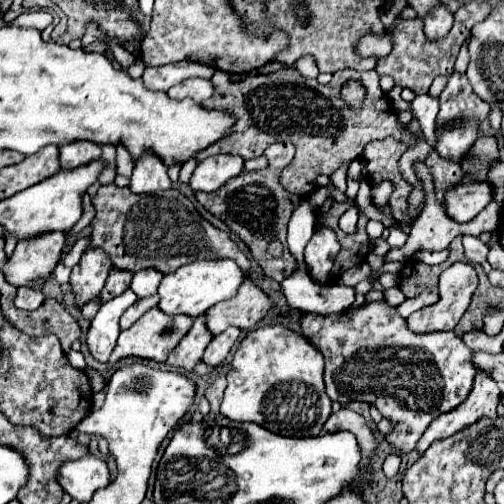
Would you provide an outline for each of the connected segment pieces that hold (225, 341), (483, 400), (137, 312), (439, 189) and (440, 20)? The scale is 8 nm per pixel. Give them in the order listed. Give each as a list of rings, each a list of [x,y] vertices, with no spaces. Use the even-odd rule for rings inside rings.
[[[230,326],[230,328],[226,328],[222,334],[216,334],[216,336],[212,338],[212,342],[208,344],[202,360],[204,360],[206,364],[212,364],[212,366],[220,364],[220,362],[228,356],[228,352],[232,350],[232,346],[238,342],[240,332],[242,332],[240,328]]]
[[[478,372],[476,378],[474,378],[474,386],[472,386],[468,398],[460,406],[456,406],[454,410],[438,414],[430,422],[430,426],[426,428],[422,438],[418,440],[416,450],[420,454],[424,454],[426,448],[434,440],[448,438],[454,432],[460,432],[462,428],[466,428],[468,424],[472,424],[474,420],[480,420],[484,416],[494,418],[496,416],[498,400],[500,400],[498,382],[488,372]]]
[[[158,294],[138,300],[136,304],[132,304],[132,306],[122,314],[122,318],[120,318],[120,328],[130,328],[146,310],[150,310],[150,308],[156,306],[156,304],[158,304]]]
[[[432,152],[426,158],[426,166],[432,174],[432,182],[434,182],[434,190],[436,190],[436,198],[438,202],[444,206],[444,194],[452,188],[456,188],[462,182],[462,170],[458,164],[444,160],[438,152]]]
[[[440,4],[434,10],[430,10],[424,16],[424,34],[426,34],[426,38],[432,40],[432,42],[442,40],[452,28],[452,22],[454,22],[452,18],[454,18],[452,12],[444,4]]]

